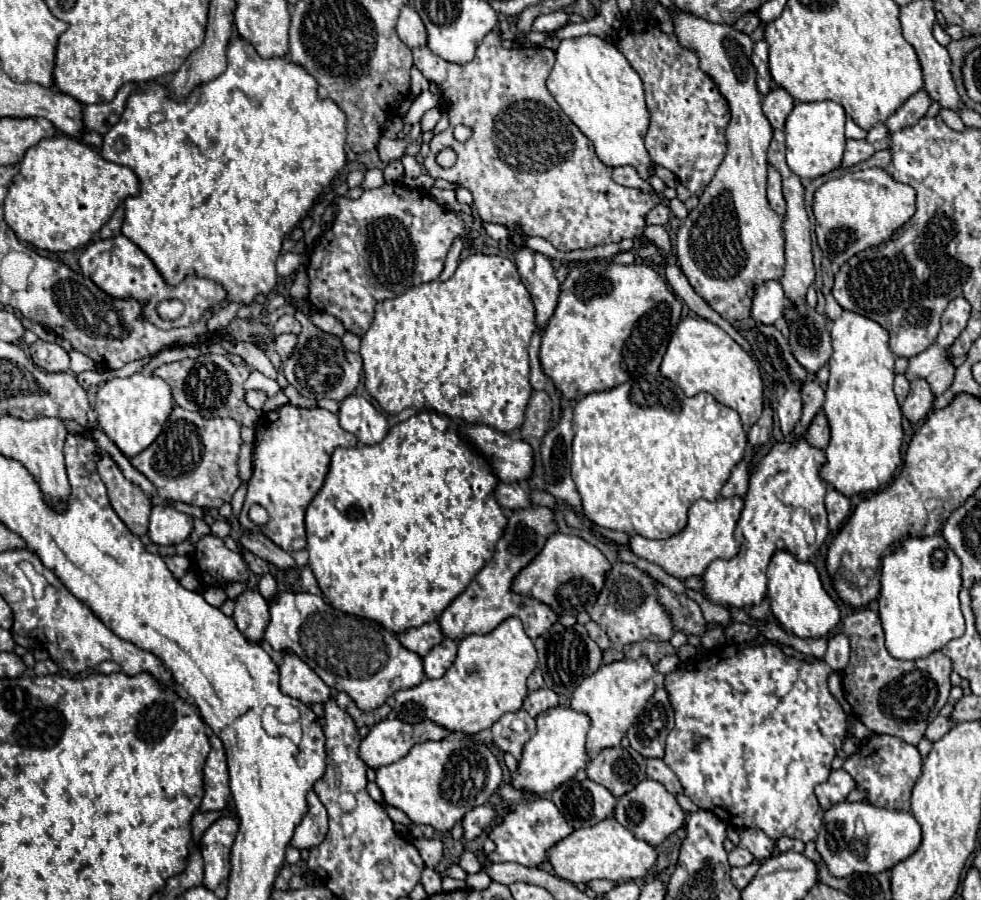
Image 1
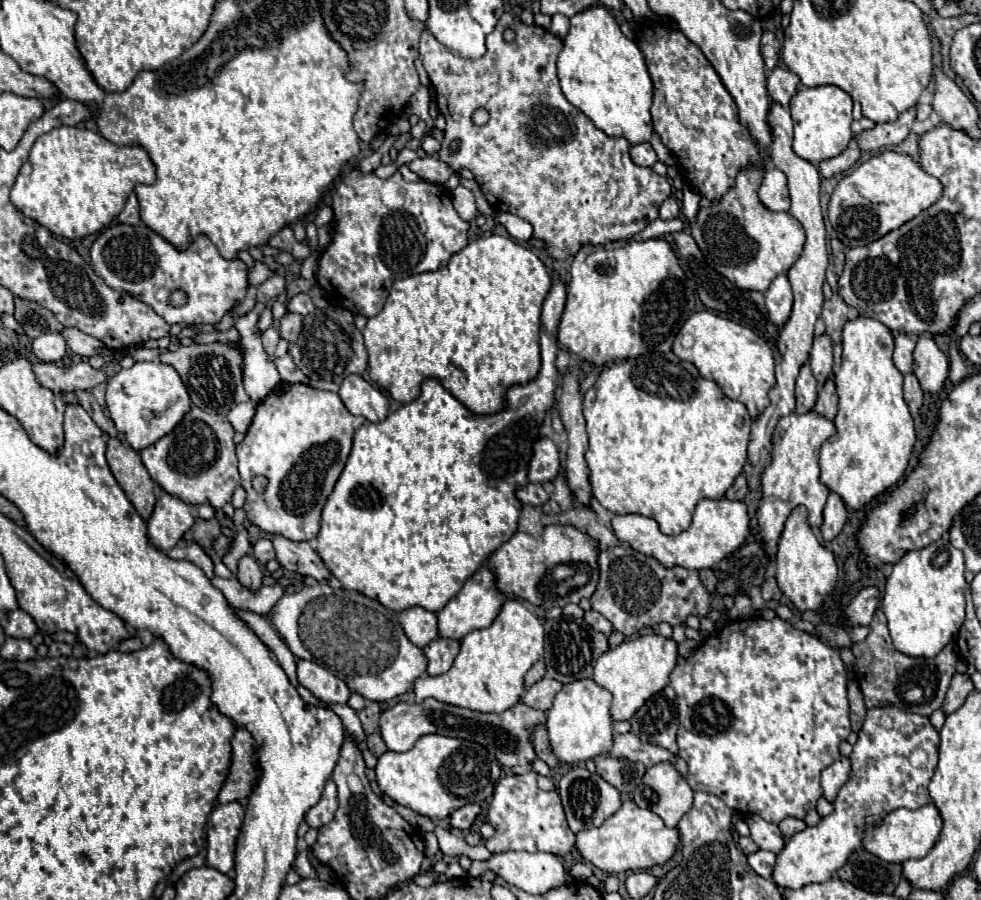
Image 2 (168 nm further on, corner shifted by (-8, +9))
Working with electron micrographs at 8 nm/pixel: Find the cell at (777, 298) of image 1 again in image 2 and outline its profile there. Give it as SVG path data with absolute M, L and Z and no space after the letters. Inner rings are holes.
M785 273L777 275L775 281L769 285L769 289L765 291L765 305L775 325L783 325L789 319L791 305L793 305L793 293L791 293L791 285Z

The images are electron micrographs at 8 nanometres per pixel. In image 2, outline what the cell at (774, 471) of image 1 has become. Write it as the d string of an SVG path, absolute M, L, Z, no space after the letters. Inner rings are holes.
M809 411L805 415L791 413L787 417L781 417L777 423L777 429L773 433L773 451L771 451L771 463L763 471L763 487L761 487L761 499L757 505L757 539L763 539L763 551L767 559L771 561L775 557L775 541L781 537L781 529L789 517L789 513L803 505L809 513L809 525L813 529L821 527L823 519L823 505L827 501L829 489L819 481L819 449L823 441L835 435L833 421L817 415L815 411Z

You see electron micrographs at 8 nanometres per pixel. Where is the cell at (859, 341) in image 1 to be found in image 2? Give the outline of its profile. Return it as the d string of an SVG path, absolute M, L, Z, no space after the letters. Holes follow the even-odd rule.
M859 315L857 319L843 325L843 361L839 371L835 373L835 385L839 395L839 413L835 417L837 433L823 443L819 465L821 483L825 483L829 491L841 495L845 505L853 509L861 509L873 497L881 495L885 489L901 481L915 445L915 423L903 399L903 375L893 363L893 349L893 333L877 319Z

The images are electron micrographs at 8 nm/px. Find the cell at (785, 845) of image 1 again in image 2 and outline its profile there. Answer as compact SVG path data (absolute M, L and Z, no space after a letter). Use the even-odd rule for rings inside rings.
M789 817L789 819L783 819L781 823L779 823L779 829L781 829L781 833L785 835L785 837L793 837L795 833L799 833L799 831L803 831L807 825L801 821L801 819L793 819L793 817Z

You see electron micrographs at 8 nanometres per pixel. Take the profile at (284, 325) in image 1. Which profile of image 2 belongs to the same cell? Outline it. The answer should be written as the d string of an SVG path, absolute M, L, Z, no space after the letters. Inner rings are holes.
M303 293L295 295L295 297L289 299L289 303L287 303L287 311L289 311L289 313L309 315L313 309L315 309L315 307L313 307L313 301L311 301L307 295L303 295Z

